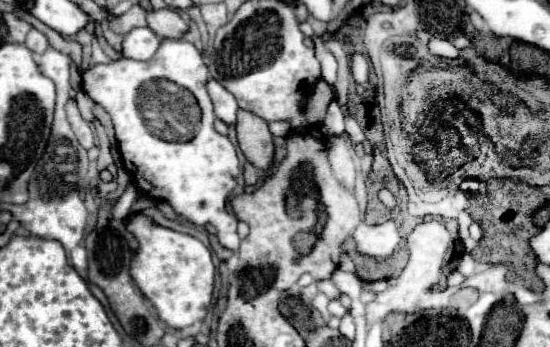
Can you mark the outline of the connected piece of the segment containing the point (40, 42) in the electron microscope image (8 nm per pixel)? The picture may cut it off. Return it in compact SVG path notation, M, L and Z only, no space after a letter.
M30 29L28 37L26 37L26 47L28 47L30 51L34 51L34 53L44 53L44 51L48 49L48 39L46 39L40 31Z

